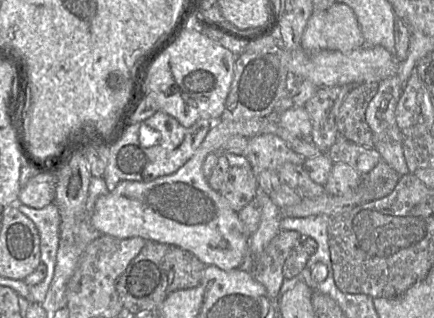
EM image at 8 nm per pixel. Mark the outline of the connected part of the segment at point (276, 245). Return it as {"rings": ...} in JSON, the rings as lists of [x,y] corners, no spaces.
{"rings":[[[280,230],[280,232],[270,241],[256,260],[250,273],[257,282],[265,287],[267,293],[272,298],[279,297],[282,283],[285,279],[283,275],[284,264],[293,248],[302,241],[303,236],[297,231]]]}

